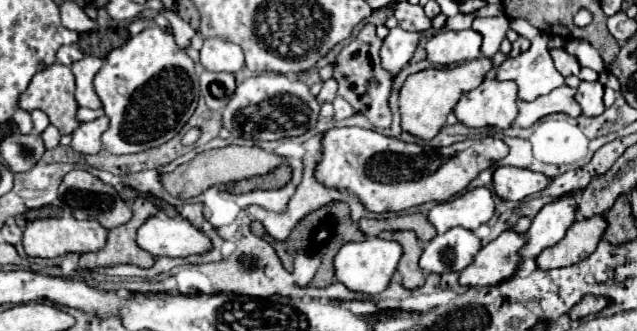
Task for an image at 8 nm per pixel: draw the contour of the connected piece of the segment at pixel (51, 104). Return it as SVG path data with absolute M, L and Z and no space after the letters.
M54 63L34 75L26 93L20 97L20 109L40 109L62 135L72 133L78 127L78 103L74 99L74 75L70 67Z

